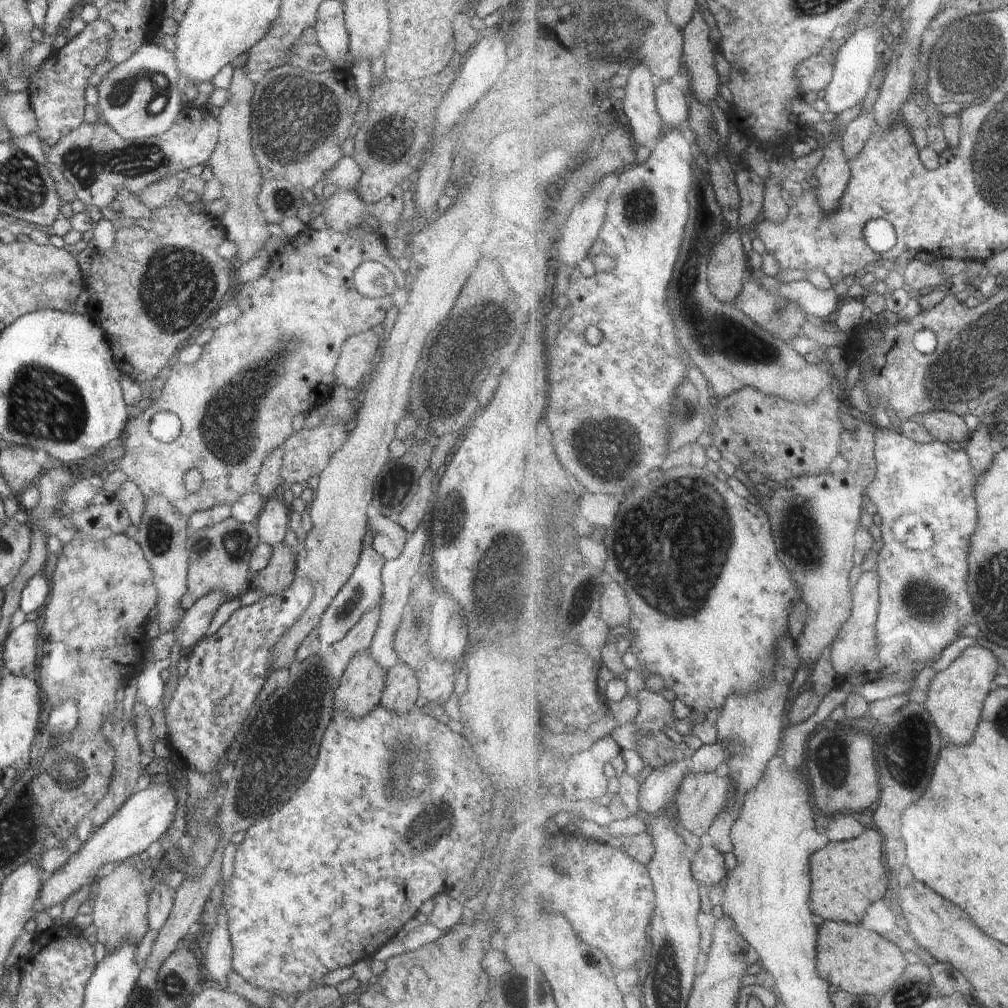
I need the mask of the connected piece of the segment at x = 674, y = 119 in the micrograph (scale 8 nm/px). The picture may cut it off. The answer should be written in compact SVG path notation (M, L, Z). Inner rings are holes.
M668 80L657 87L657 105L660 116L664 118L667 130L683 128L690 114L687 94L680 90L673 80Z

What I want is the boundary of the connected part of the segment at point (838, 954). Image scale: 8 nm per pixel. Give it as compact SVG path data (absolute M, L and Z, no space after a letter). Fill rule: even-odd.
M826 922L822 926L822 940L818 946L818 968L830 984L854 992L858 996L872 994L872 996L886 996L892 986L906 974L911 964L906 958L906 952L890 942L888 938L880 936L874 930L868 930L858 924L846 922Z

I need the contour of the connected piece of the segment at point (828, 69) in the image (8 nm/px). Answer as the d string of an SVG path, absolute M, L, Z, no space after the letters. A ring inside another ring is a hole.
M814 56L810 60L806 60L806 64L802 64L802 68L798 68L800 72L800 84L798 90L800 95L804 96L809 92L822 92L826 90L834 78L834 61L833 57L830 62L824 56Z

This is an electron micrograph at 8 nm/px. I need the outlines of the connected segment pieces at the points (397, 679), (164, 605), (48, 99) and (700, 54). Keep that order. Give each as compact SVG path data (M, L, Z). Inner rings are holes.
M403 662L387 670L381 704L390 712L402 714L415 709L419 684L415 672Z
M154 495L145 499L142 522L138 524L135 541L149 562L153 572L153 584L158 592L158 604L156 604L156 616L153 619L158 628L158 635L169 630L174 630L182 620L184 612L182 608L182 596L188 590L187 570L189 556L187 542L190 535L188 519L178 513L166 498Z
M102 18L86 24L83 31L60 49L52 51L48 60L38 68L30 80L28 89L30 106L35 114L38 135L46 146L54 146L66 134L76 130L84 122L84 92L89 86L88 79L94 74L96 66L108 60L109 40L114 38L110 22Z
M698 11L692 22L686 26L685 40L686 40L686 62L690 66L690 70L694 72L694 80L696 80L696 94L700 96L702 102L710 104L720 97L720 90L722 90L722 83L725 82L724 78L719 73L717 67L717 53L718 46L715 45L715 39L711 37L713 34L710 24L706 22L704 13Z

